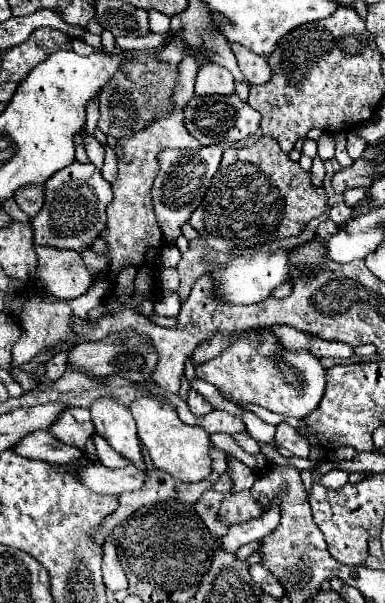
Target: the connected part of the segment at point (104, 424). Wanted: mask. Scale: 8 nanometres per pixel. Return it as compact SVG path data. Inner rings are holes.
M100 398L90 408L96 434L100 434L120 456L124 456L140 472L146 472L144 452L136 436L136 424L126 408L112 398Z

